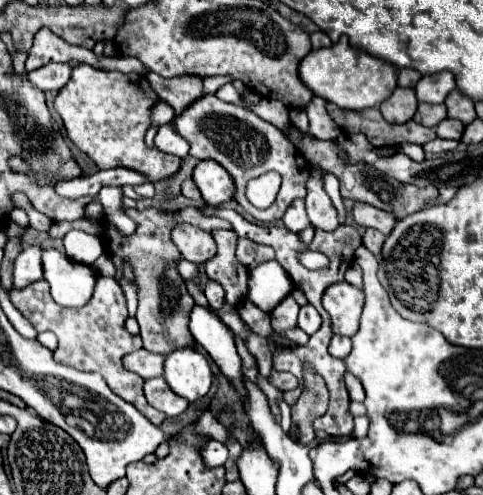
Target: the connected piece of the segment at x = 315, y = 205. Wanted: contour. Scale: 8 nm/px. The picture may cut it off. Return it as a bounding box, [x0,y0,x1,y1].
[304,167,338,231]

